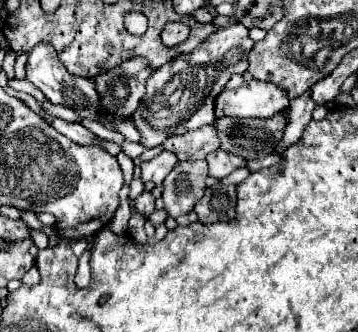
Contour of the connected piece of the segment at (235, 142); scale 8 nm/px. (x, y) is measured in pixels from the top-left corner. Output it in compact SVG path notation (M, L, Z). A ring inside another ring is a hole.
M286 116L272 118L220 118L214 122L222 150L240 158L264 158L276 150L286 128Z

